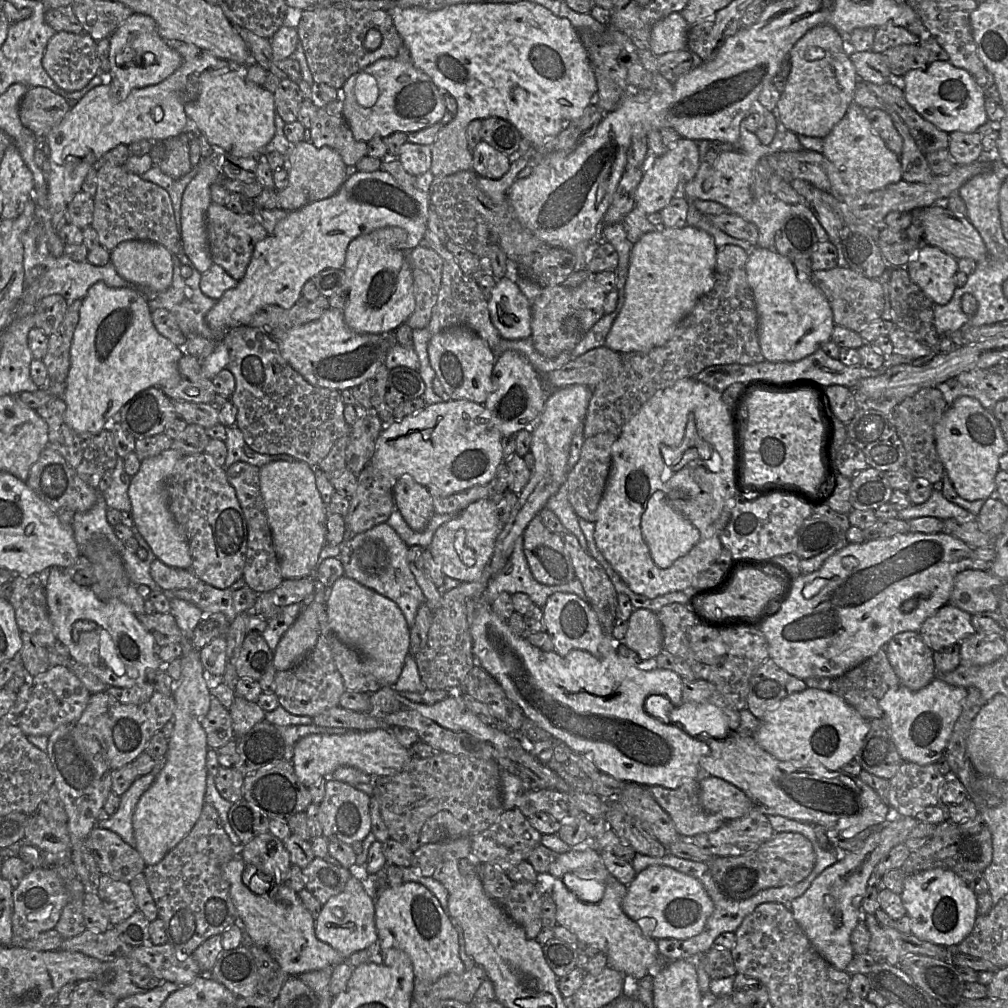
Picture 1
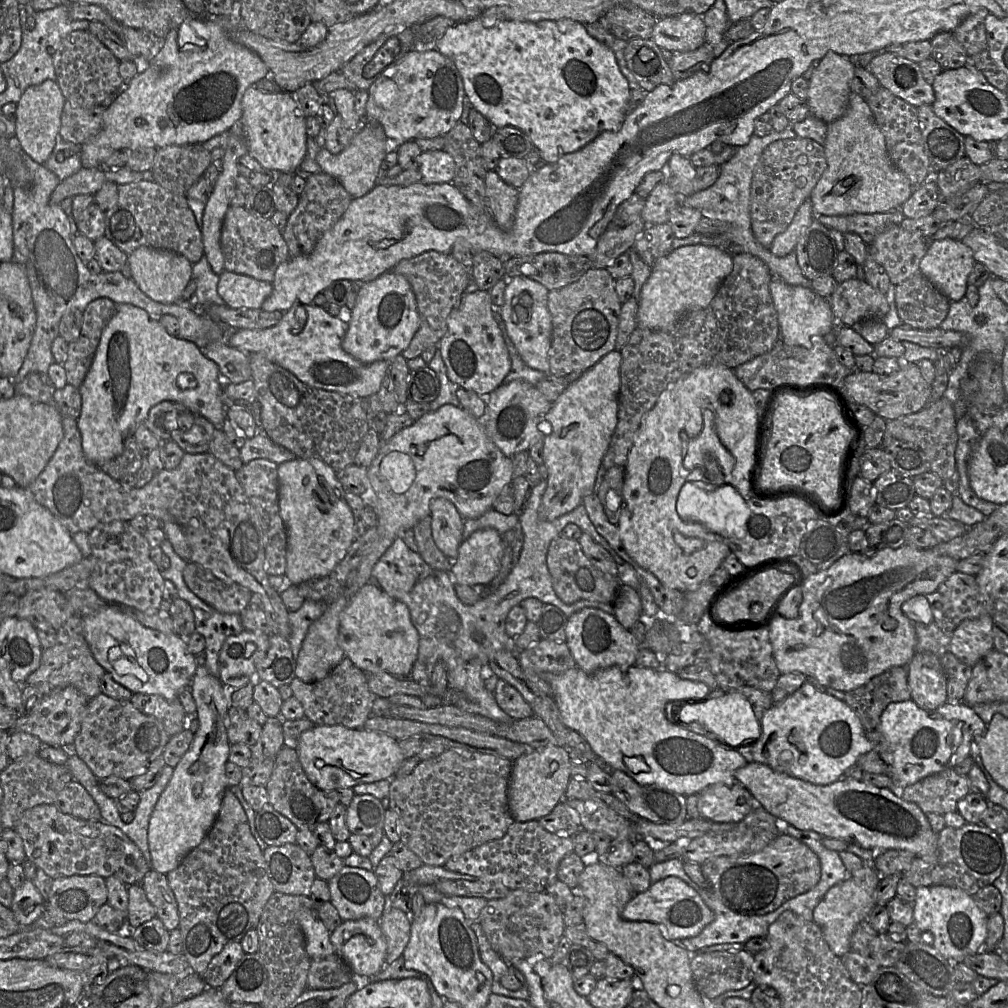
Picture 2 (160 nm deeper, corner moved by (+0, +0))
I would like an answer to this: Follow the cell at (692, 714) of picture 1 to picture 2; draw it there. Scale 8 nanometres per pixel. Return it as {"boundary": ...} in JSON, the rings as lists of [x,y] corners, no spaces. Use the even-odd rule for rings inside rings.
{"boundary":[[[736,691],[725,692],[725,694],[716,698],[696,699],[696,700],[702,700],[702,701],[694,704],[687,703],[680,708],[679,705],[681,703],[686,703],[686,700],[689,700],[689,699],[682,699],[679,701],[679,703],[677,703],[673,707],[673,713],[675,713],[678,709],[677,715],[676,715],[676,721],[680,725],[686,725],[686,726],[694,723],[699,724],[709,733],[709,738],[714,739],[718,743],[723,744],[728,748],[730,747],[738,748],[742,745],[752,744],[761,735],[760,720],[757,718],[752,704],[744,696],[742,696]]]}

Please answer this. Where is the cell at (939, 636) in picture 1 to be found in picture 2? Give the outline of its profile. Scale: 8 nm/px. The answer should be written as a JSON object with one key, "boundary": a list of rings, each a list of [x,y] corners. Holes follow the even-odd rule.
{"boundary":[[[992,615],[963,621],[953,632],[949,652],[974,666],[994,649]]]}

